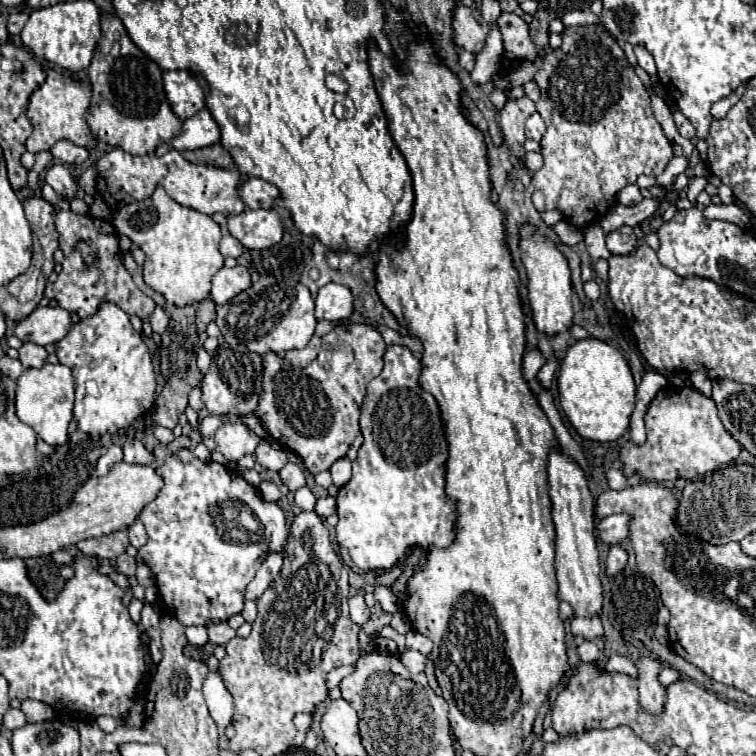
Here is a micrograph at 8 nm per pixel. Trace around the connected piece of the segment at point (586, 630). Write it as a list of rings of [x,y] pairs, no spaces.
[[[573,618],[571,620],[571,632],[573,636],[581,636],[585,640],[601,638],[603,636],[603,626],[599,618]]]

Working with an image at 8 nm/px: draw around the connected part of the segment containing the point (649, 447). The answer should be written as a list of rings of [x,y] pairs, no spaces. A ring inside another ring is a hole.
[[[665,386],[653,398],[647,414],[647,442],[635,446],[631,440],[621,448],[625,476],[639,472],[649,482],[675,482],[677,478],[693,480],[707,472],[735,464],[739,458],[739,442],[725,430],[717,416],[717,406],[711,398],[687,386]]]

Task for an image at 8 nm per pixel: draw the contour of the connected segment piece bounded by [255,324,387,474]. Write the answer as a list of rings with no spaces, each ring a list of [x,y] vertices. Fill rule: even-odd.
[[[333,324],[333,328],[321,338],[321,352],[307,368],[295,368],[277,354],[267,354],[263,370],[263,394],[257,408],[257,416],[263,428],[281,446],[293,450],[311,474],[329,470],[331,464],[343,458],[359,434],[359,408],[365,396],[367,384],[383,370],[385,340],[381,332],[371,324]]]

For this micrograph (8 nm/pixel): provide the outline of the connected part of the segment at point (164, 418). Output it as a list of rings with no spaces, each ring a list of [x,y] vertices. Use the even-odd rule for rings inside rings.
[[[167,304],[165,312],[169,316],[169,328],[163,334],[163,344],[159,346],[161,354],[161,374],[165,376],[165,386],[163,392],[155,400],[155,410],[153,410],[153,420],[157,426],[165,428],[175,428],[179,414],[185,412],[187,408],[187,396],[191,388],[201,384],[201,374],[195,364],[195,352],[197,352],[197,328],[195,328],[195,308],[193,306],[173,306]]]

